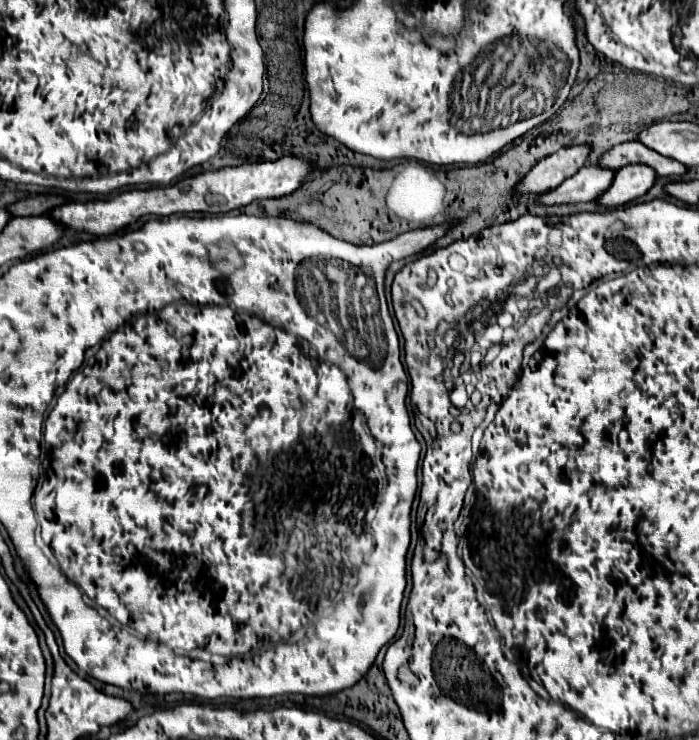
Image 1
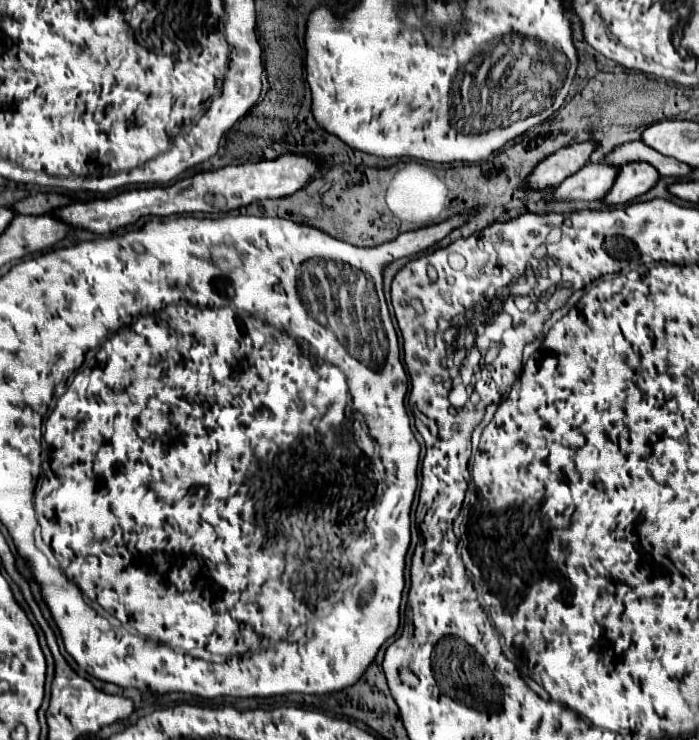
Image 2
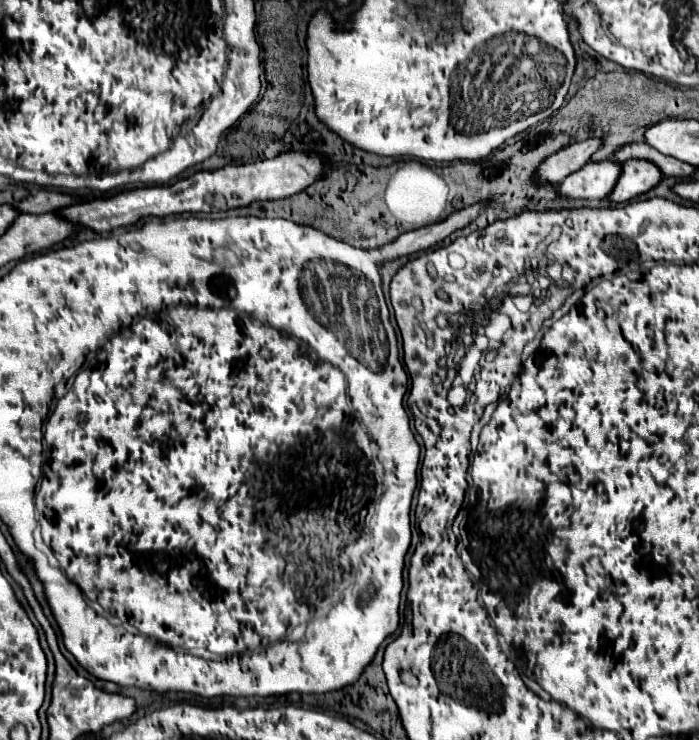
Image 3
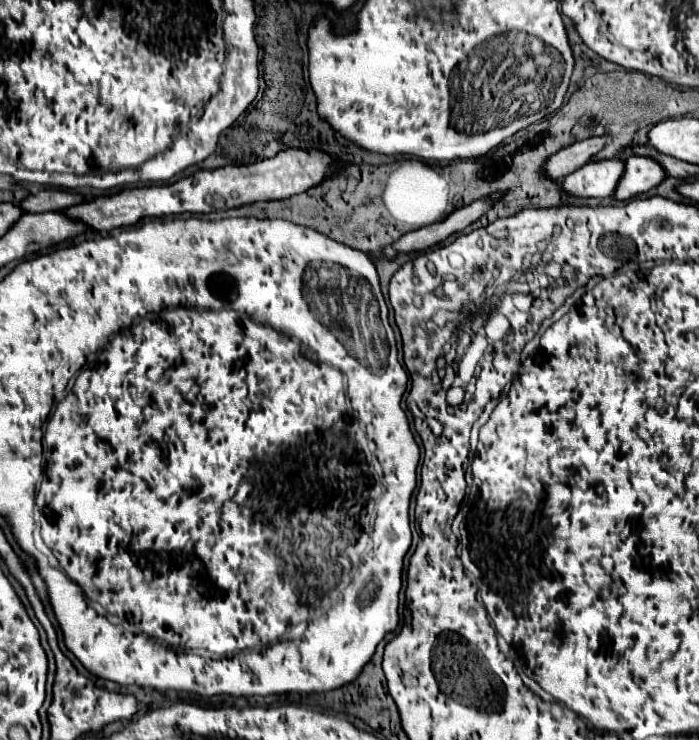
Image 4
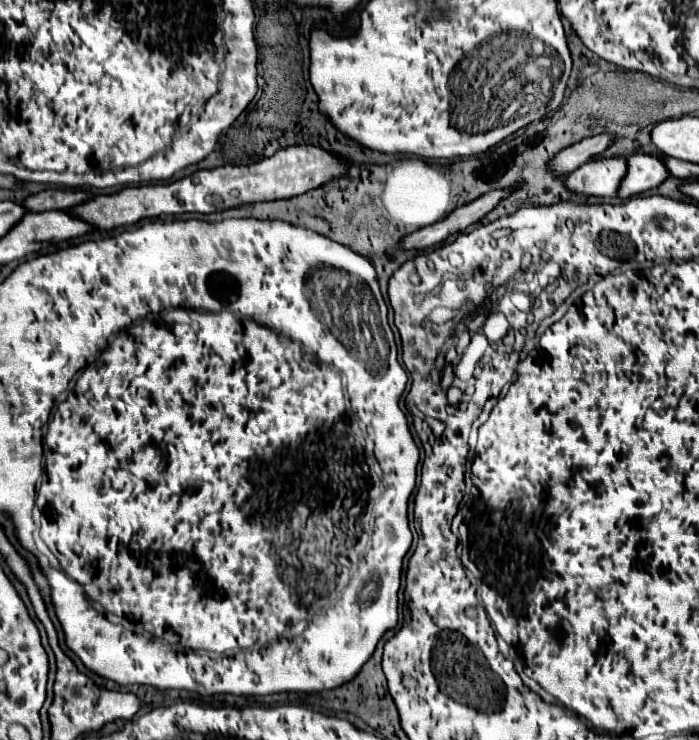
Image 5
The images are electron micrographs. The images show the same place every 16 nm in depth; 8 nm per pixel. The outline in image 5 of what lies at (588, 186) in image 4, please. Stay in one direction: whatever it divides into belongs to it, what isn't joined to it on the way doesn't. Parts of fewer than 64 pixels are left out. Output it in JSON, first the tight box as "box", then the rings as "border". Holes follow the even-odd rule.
{"box":[564,158,626,196],"border":[[[602,158],[602,160],[588,160],[588,164],[582,164],[576,172],[572,172],[564,186],[582,196],[614,196],[616,188],[620,186],[620,180],[626,172],[626,160],[624,158]]]}

